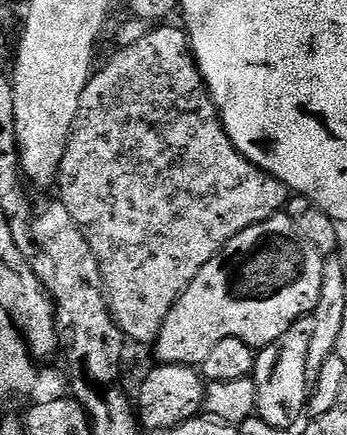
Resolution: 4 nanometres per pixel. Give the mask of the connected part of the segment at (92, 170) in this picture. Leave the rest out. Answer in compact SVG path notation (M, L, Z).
M161 23L150 33L145 33L141 38L130 40L125 46L106 63L92 74L79 99L79 111L75 115L73 129L69 133L67 151L61 160L61 166L57 172L56 188L61 188L60 204L71 211L71 219L79 223L87 243L91 243L91 251L95 251L95 259L101 268L101 278L105 283L105 295L109 299L109 309L117 321L118 327L124 331L130 342L138 341L141 345L152 346L156 342L159 331L163 331L163 323L167 315L171 315L171 307L191 287L195 275L235 239L247 227L255 223L263 223L267 219L278 216L288 206L291 196L289 189L279 179L275 179L269 173L264 173L259 167L252 165L242 153L231 143L227 131L221 125L221 116L217 113L215 103L209 94L201 72L197 66L197 60L193 58L193 49L189 45L189 35L184 28L177 29L173 23Z

